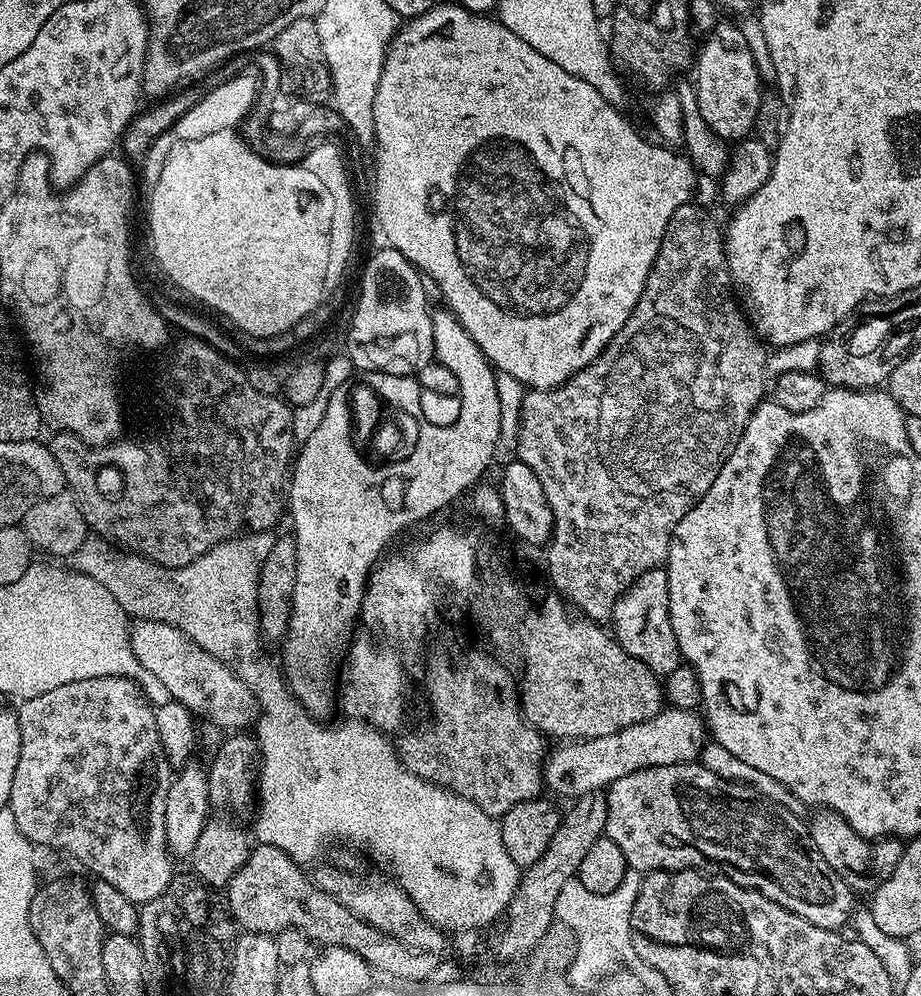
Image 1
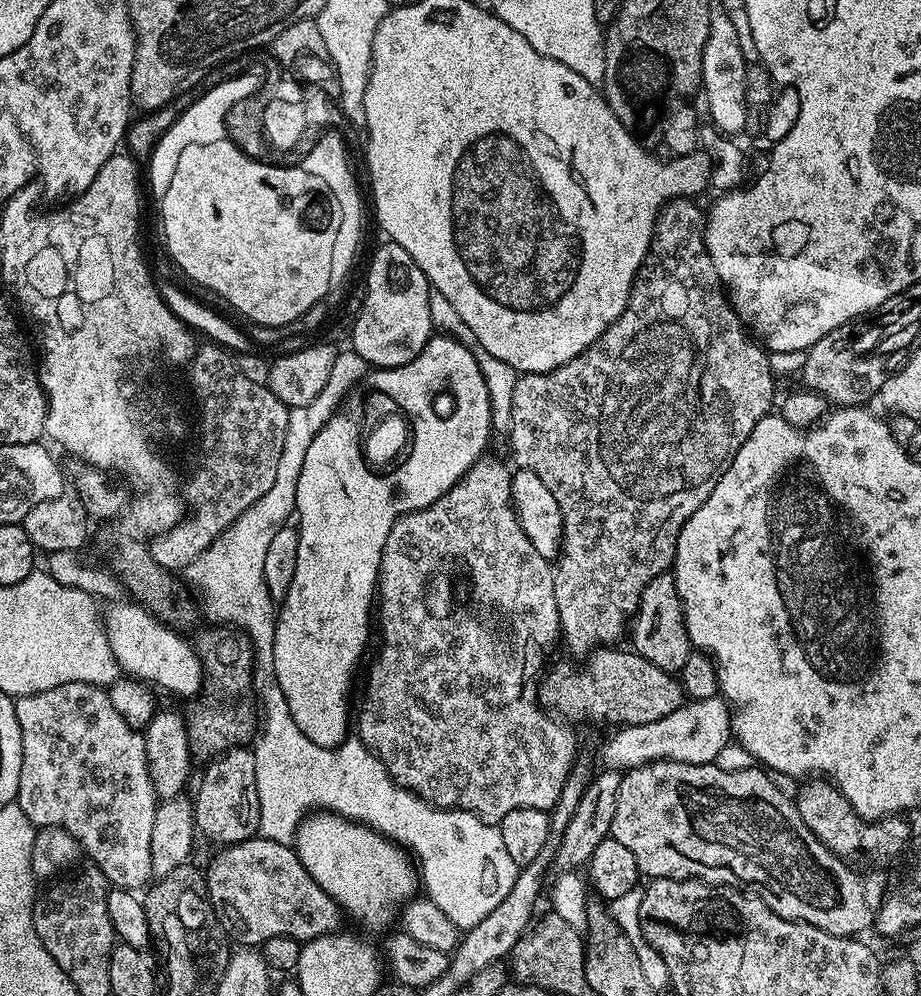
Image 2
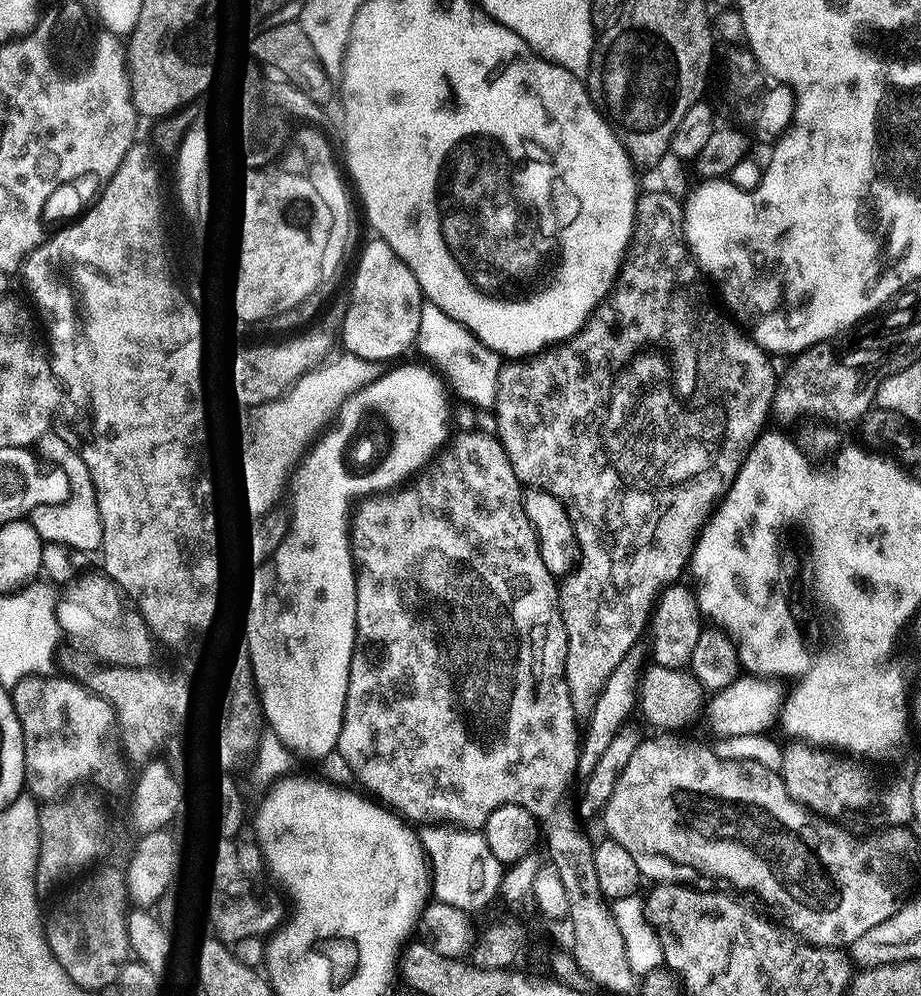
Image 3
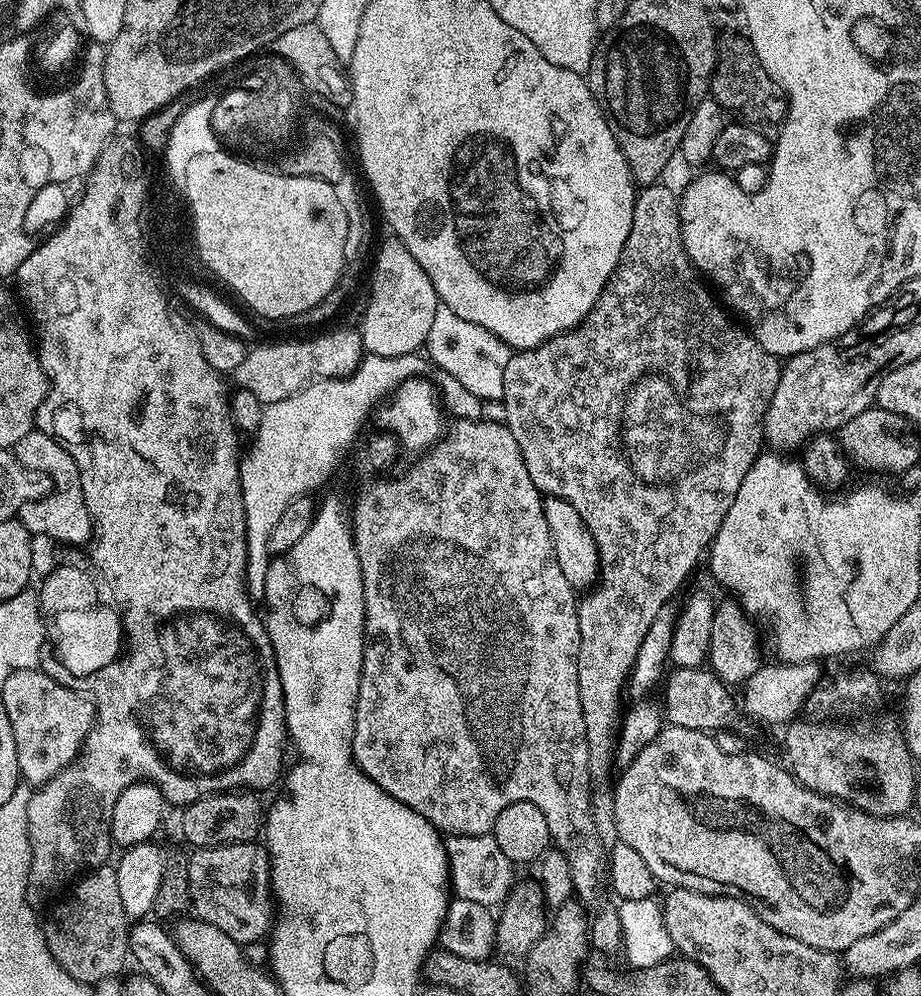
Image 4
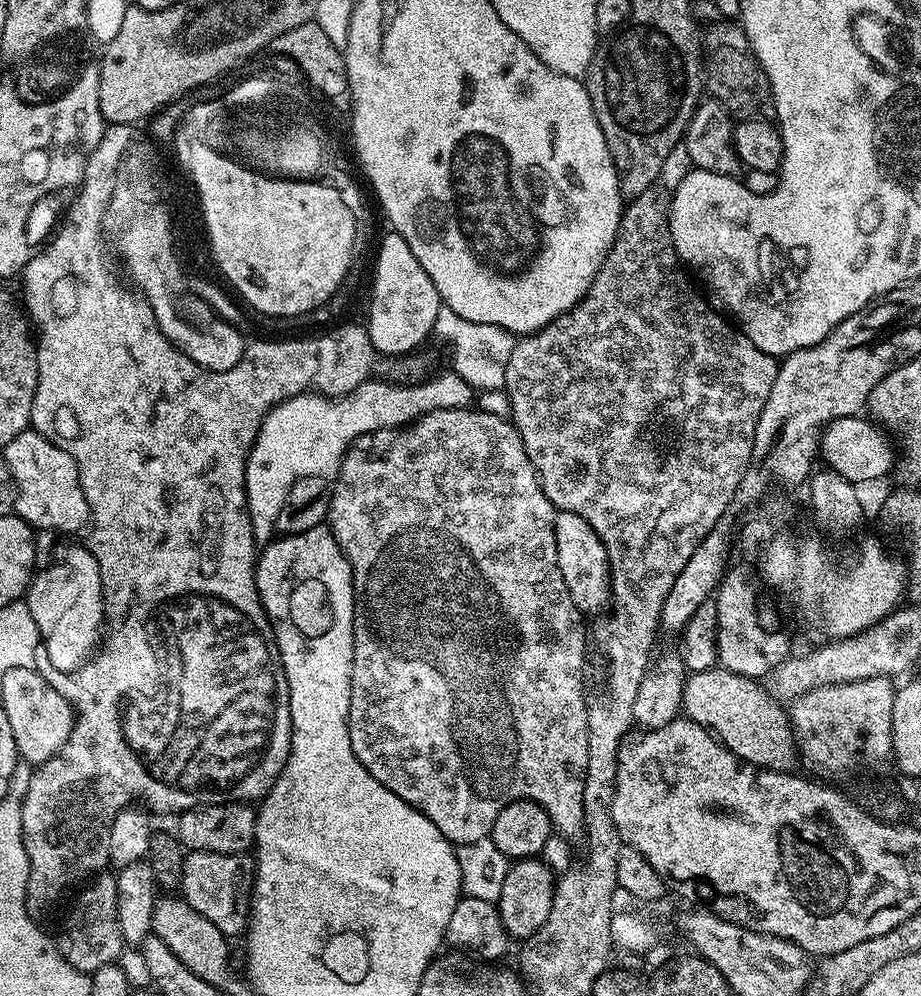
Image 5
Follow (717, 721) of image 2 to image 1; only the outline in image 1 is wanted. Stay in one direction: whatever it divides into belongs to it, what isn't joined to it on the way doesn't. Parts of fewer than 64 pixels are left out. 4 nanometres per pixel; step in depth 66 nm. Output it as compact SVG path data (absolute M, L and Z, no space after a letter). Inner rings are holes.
M668 706L654 718L626 726L614 734L560 746L564 748L545 759L544 782L547 791L557 792L560 796L579 798L599 793L618 782L618 778L626 778L626 774L638 770L693 763L701 755L705 738L706 724L697 711Z

